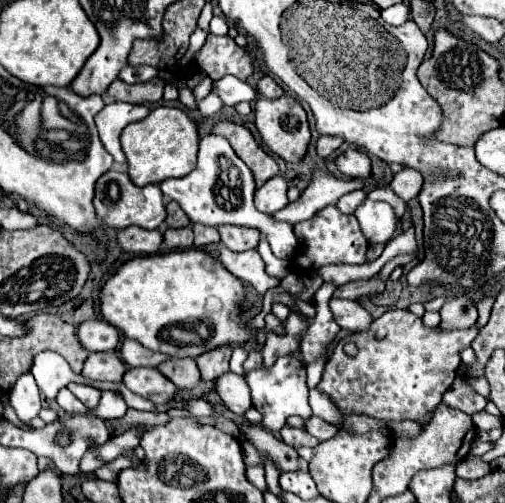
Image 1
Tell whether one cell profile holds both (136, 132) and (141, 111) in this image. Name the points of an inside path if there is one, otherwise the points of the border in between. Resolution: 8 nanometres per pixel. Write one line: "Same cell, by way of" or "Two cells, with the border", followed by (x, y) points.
Two cells, with the border (126, 164), (127, 158), (120, 142), (121, 133), (129, 123), (141, 121), (141, 119), (149, 115), (150, 111)

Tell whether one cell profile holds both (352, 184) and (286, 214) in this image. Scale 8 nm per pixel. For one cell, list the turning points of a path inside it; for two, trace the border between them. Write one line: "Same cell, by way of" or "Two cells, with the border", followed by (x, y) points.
Same cell, by way of (318, 200)

